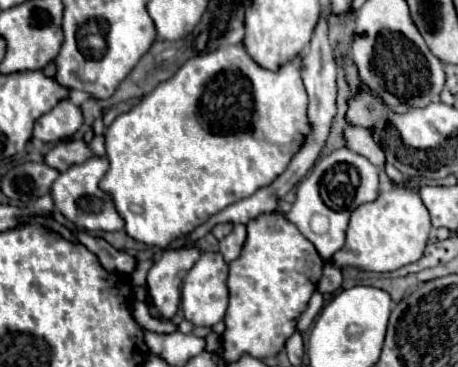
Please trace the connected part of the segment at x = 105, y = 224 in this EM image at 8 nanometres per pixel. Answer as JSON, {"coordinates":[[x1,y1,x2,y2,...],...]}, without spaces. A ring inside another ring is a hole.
{"coordinates":[[89,158,83,164,71,166,67,172,63,172,51,186,51,196,55,202,55,208,77,228,85,230,123,230,123,220,119,214,115,214,115,208,111,206,111,198,99,190,99,180,107,172,107,160,105,158]]}

